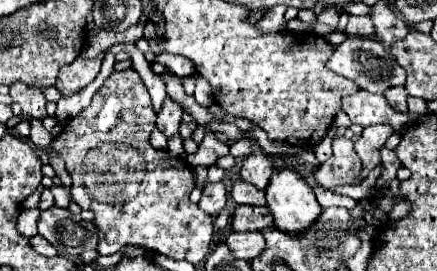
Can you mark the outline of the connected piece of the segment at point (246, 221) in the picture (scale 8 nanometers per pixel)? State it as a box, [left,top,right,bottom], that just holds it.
[232,205,272,231]

